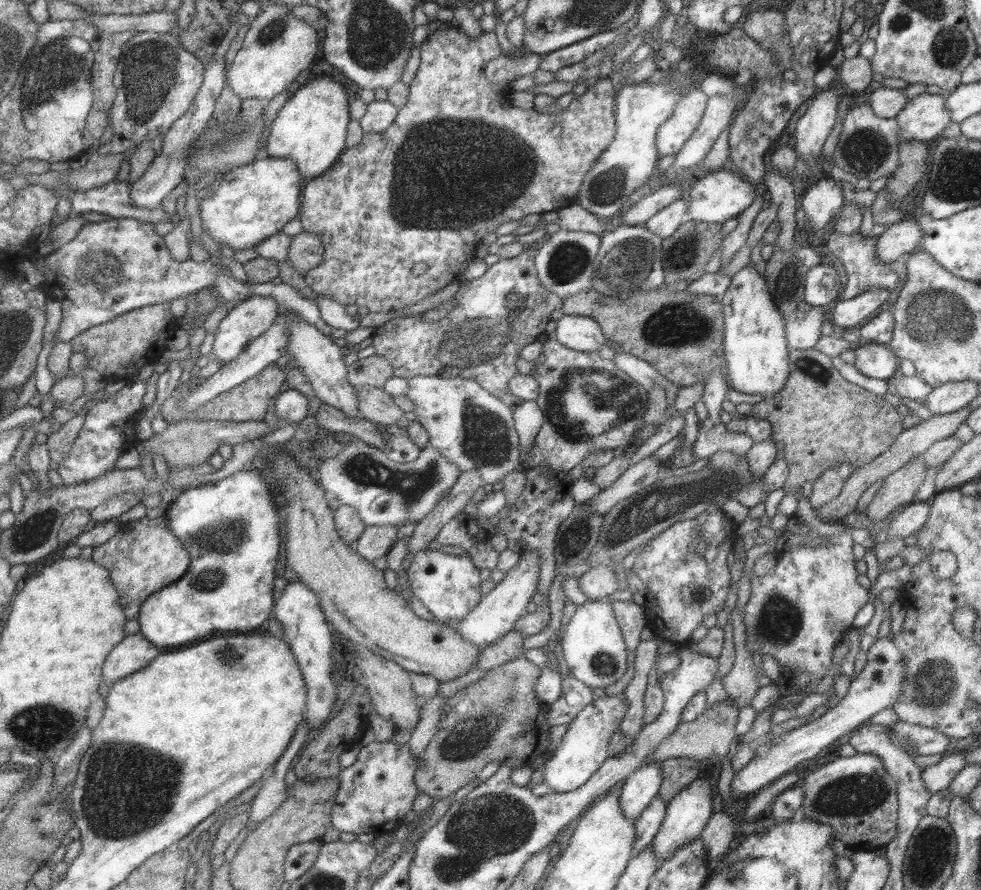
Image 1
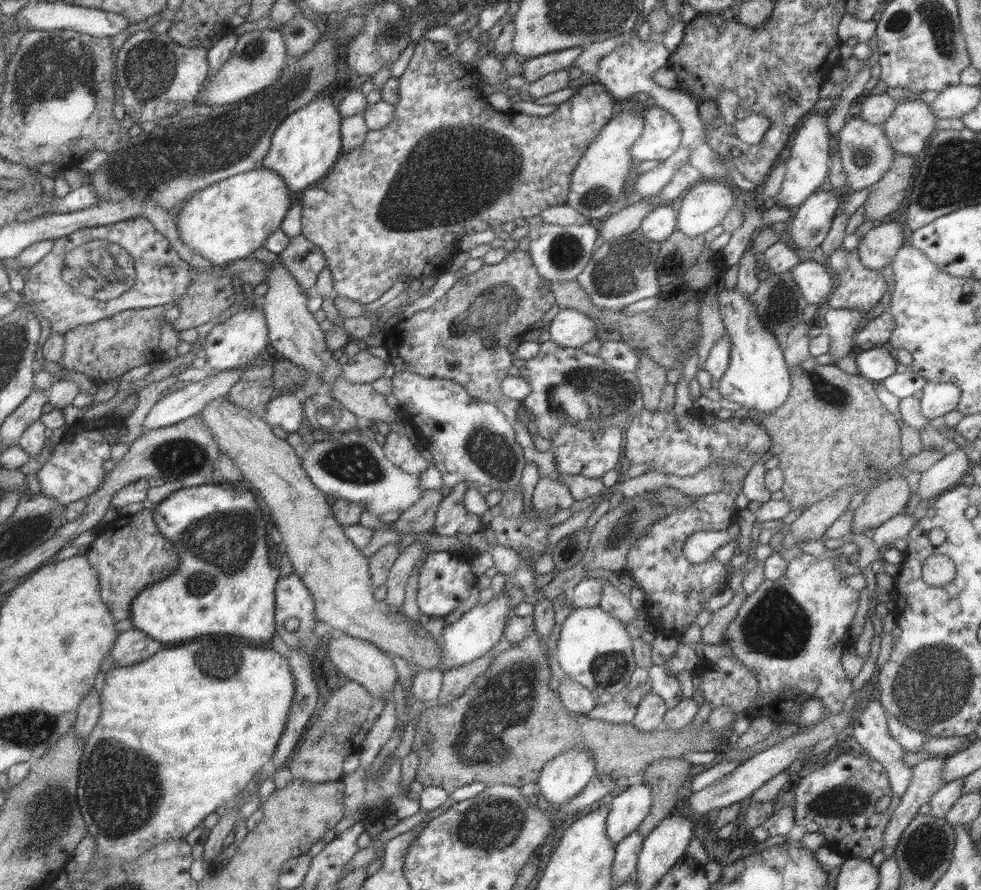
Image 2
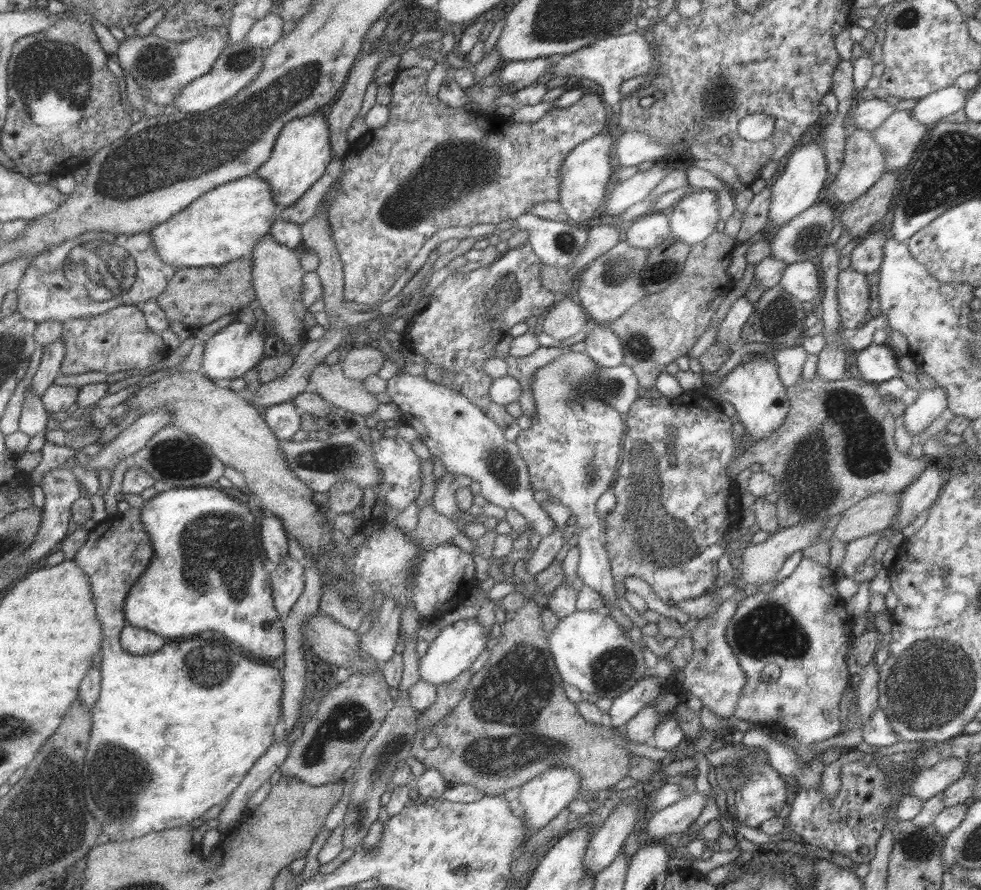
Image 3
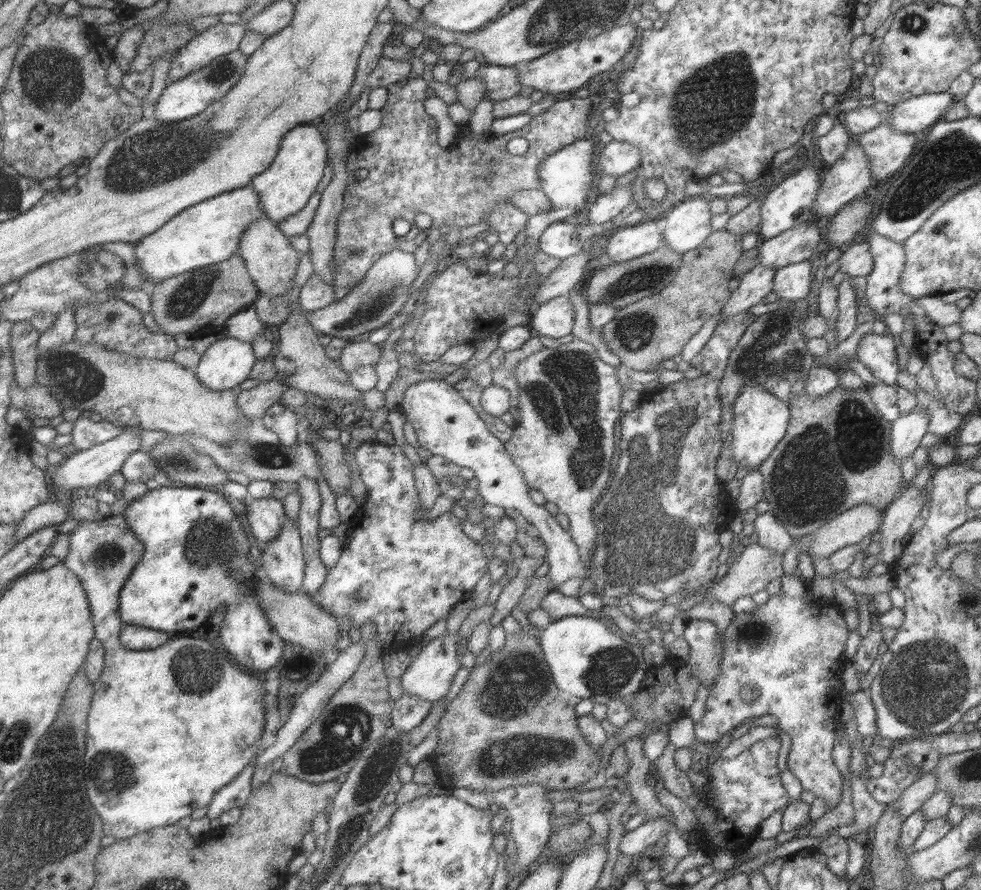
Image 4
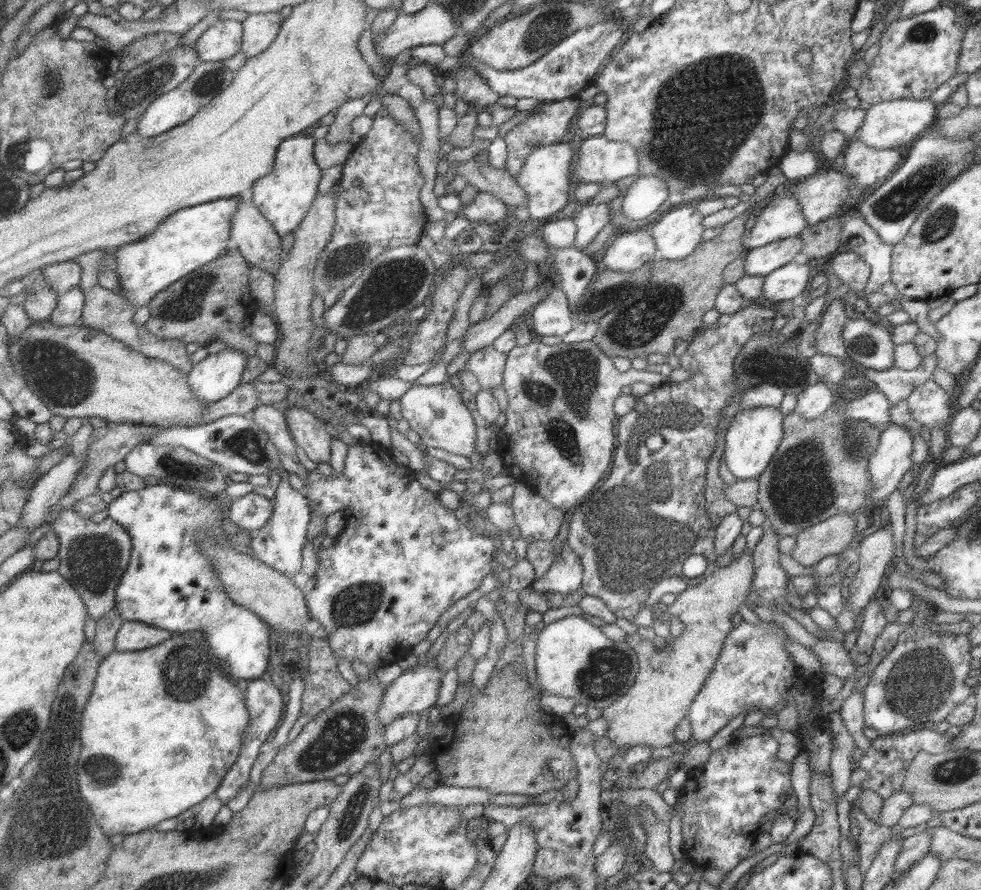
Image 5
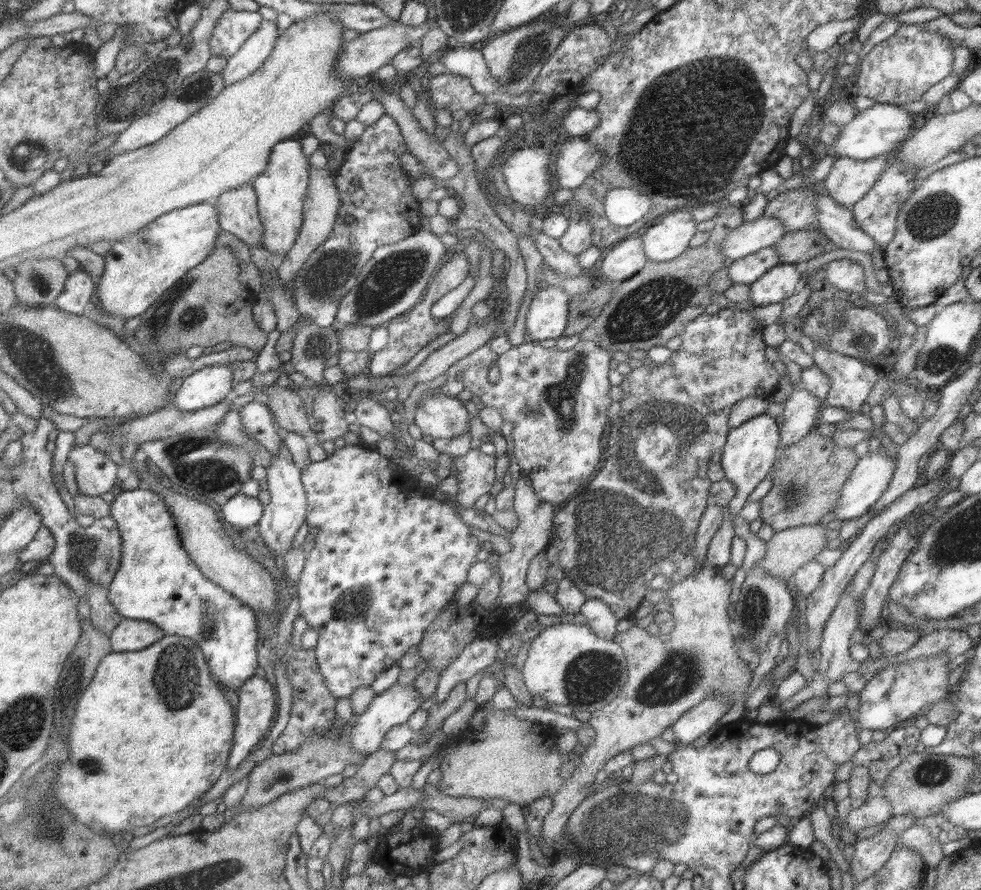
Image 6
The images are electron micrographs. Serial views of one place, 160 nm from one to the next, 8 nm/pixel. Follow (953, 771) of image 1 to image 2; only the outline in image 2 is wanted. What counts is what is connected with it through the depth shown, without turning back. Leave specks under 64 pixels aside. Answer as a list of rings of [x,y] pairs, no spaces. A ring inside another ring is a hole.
[[[931,756],[911,767],[912,775],[909,786],[903,792],[899,805],[891,813],[891,819],[883,833],[881,852],[885,860],[894,854],[895,846],[919,807],[927,804],[934,792],[942,785],[942,768],[947,756]]]

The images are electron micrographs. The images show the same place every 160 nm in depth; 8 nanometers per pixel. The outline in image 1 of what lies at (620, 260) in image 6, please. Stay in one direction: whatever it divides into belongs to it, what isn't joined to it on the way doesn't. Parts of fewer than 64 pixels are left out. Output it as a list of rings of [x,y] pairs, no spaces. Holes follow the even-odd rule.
[[[682,199],[674,200],[648,218],[643,225],[665,239],[671,236],[671,233],[674,233],[677,227],[687,219],[687,207],[688,204]]]

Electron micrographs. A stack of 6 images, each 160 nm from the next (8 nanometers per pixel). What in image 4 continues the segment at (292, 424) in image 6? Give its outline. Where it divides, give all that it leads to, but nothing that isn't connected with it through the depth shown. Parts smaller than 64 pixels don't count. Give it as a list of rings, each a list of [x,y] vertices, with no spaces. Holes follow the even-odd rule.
[[[317,428],[310,430],[308,442],[311,443],[319,458],[320,476],[329,485],[334,498],[349,488],[349,470],[345,466],[345,457],[341,450],[341,440],[325,441],[314,435]]]

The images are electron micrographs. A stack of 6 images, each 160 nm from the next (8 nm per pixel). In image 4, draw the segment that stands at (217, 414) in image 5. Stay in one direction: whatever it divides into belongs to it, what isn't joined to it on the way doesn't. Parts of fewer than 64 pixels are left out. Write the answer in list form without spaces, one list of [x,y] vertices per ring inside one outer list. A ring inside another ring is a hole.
[[[273,379],[264,381],[249,390],[236,390],[235,404],[249,420],[261,419],[265,410],[276,404],[287,388],[289,387],[285,384]]]

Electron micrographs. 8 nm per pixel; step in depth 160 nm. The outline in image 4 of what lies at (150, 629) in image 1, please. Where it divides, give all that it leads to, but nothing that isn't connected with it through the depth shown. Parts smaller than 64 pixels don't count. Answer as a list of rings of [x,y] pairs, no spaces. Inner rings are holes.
[[[169,486],[161,487],[159,489],[151,489],[145,496],[134,500],[130,506],[124,509],[123,516],[127,517],[130,522],[131,528],[138,534],[138,537],[146,544],[146,553],[143,555],[142,561],[135,567],[131,578],[126,581],[122,592],[122,598],[120,603],[120,613],[125,623],[133,624],[135,626],[144,626],[145,628],[152,628],[153,630],[162,630],[168,632],[168,634],[185,634],[194,628],[199,628],[208,616],[211,616],[221,604],[225,606],[225,614],[223,614],[223,620],[220,625],[220,631],[218,636],[221,644],[228,652],[228,656],[231,657],[240,668],[244,670],[269,670],[278,663],[282,650],[284,649],[284,640],[275,632],[274,628],[270,625],[267,615],[259,600],[254,593],[254,575],[253,566],[249,563],[249,543],[247,538],[241,530],[241,522],[235,517],[231,505],[225,497],[221,496],[219,489],[210,489],[204,487],[187,487],[187,486]]]

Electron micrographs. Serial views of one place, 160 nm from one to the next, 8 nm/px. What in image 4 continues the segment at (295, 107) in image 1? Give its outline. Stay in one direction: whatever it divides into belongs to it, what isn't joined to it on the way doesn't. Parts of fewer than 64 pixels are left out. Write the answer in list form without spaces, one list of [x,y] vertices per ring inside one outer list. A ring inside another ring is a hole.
[[[299,125],[289,129],[279,141],[273,160],[262,173],[256,174],[249,184],[258,194],[261,210],[274,223],[301,210],[315,187],[325,176],[327,154],[321,131],[315,126]]]

